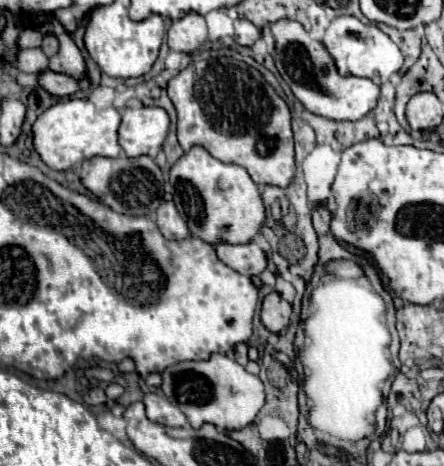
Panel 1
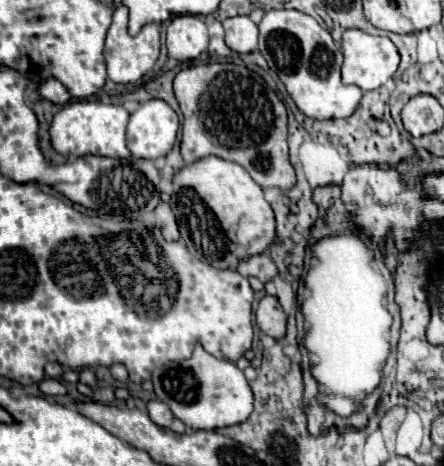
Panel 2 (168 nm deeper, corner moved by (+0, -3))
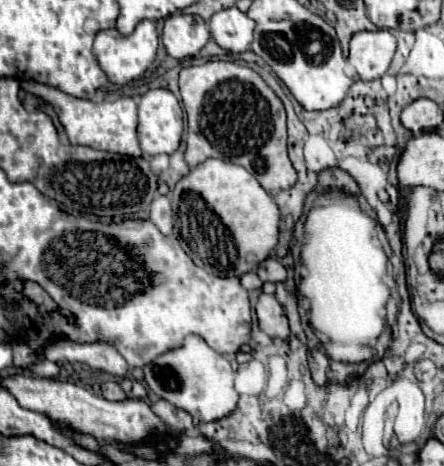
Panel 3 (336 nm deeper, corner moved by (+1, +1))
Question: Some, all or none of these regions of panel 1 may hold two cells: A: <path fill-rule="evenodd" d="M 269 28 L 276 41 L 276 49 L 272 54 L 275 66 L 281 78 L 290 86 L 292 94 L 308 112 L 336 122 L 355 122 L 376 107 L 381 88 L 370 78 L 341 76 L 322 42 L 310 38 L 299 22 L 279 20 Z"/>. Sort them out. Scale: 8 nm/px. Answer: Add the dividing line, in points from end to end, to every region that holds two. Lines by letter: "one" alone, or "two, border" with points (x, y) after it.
A: one

